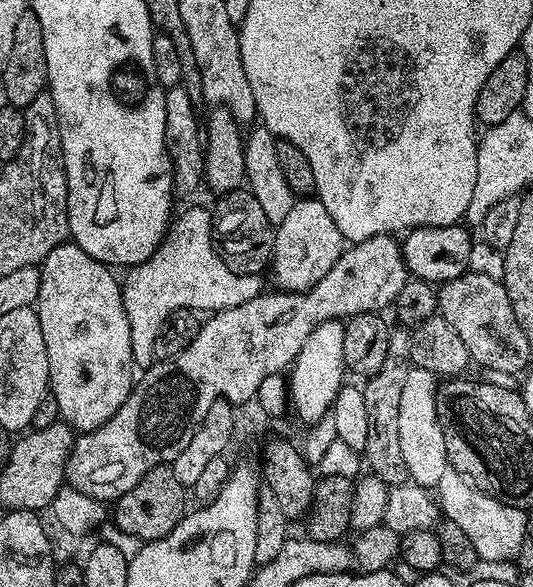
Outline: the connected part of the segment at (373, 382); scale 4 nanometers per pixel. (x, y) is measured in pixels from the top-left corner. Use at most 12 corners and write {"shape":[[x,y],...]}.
{"shape":[[409,330],[389,335],[381,369],[363,382],[363,460],[389,485],[410,478],[398,407],[410,368]]}

